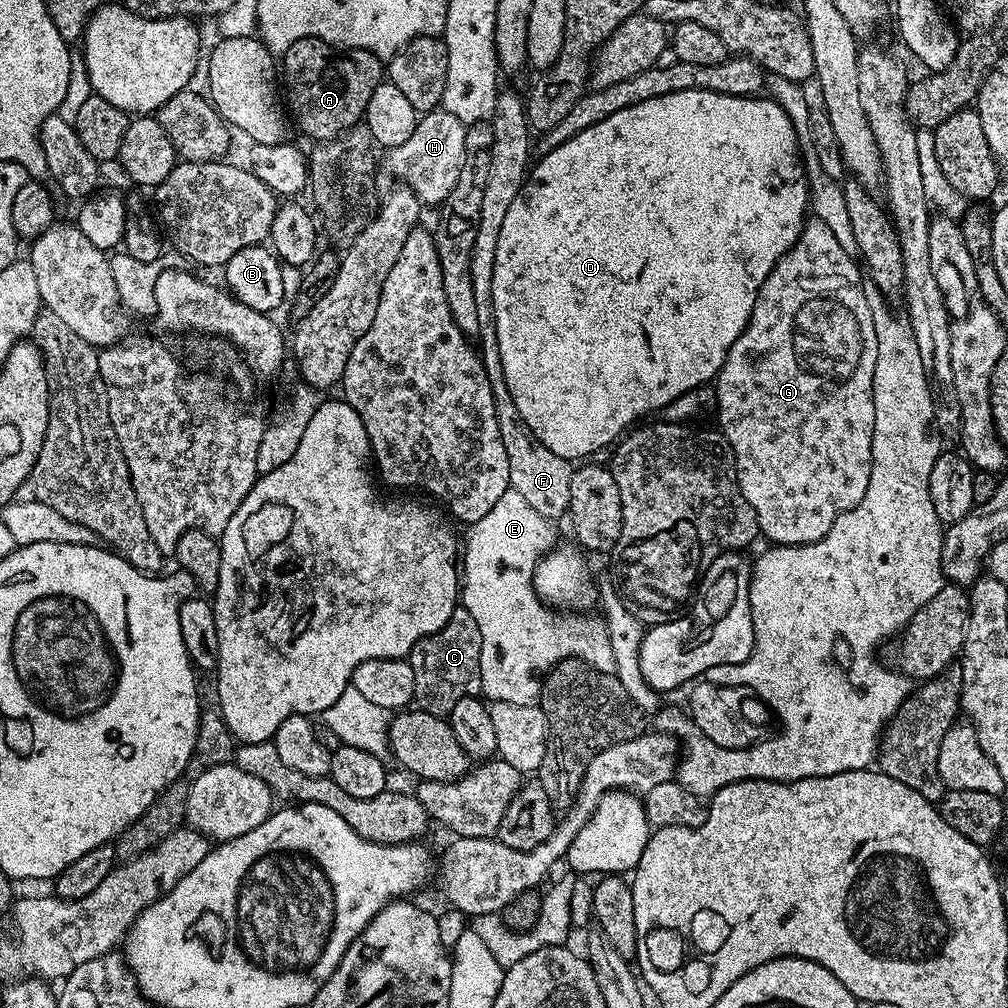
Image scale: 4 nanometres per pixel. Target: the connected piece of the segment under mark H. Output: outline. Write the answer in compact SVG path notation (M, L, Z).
M437 110L425 112L416 121L410 138L396 148L387 149L388 168L401 180L403 187L419 198L421 205L443 205L462 174L466 158L466 134L463 120Z

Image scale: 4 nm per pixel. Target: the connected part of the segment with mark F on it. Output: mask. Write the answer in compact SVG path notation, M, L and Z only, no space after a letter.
M501 91L497 95L490 123L494 134L492 157L486 178L486 194L482 194L480 224L476 227L476 240L470 246L472 261L468 264L468 270L472 274L472 316L476 319L477 330L480 331L478 348L482 353L484 369L492 383L502 446L506 446L506 454L510 462L511 491L522 494L522 498L526 498L526 502L530 502L530 506L534 506L538 514L542 514L545 518L553 518L552 516L565 515L569 511L570 486L574 468L569 461L554 454L554 450L546 450L546 446L538 442L538 438L520 419L502 374L502 362L496 341L496 326L492 319L492 267L498 242L498 230L502 230L502 221L506 218L506 210L510 210L510 202L514 202L521 186L524 185L526 169L530 164L530 159L528 160L530 125L526 119L525 101Z

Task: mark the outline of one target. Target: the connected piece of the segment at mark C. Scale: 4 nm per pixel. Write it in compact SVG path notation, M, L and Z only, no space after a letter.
M463 606L456 607L438 631L419 640L410 650L416 683L415 703L431 716L447 717L462 698L479 697L482 692L481 654L482 634L478 630L477 617Z

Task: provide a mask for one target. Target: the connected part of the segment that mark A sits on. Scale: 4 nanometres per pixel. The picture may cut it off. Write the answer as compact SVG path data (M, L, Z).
M317 36L302 38L294 42L290 50L282 53L282 60L284 60L284 66L282 62L282 88L285 93L288 91L288 98L286 94L287 111L291 119L292 116L296 119L297 126L312 140L332 142L351 133L352 129L357 127L365 117L370 96L386 76L385 65L372 52L361 48L337 50L325 40L319 40Z

